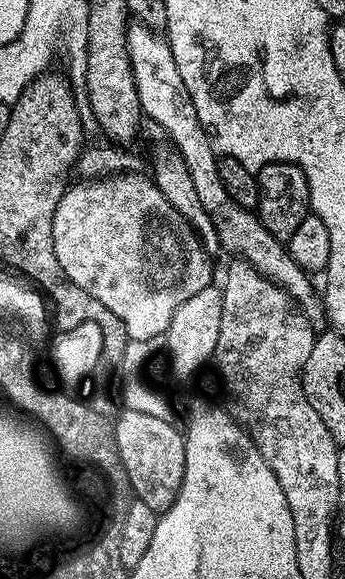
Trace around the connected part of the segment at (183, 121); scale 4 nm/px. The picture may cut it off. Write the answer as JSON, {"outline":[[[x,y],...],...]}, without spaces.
{"outline":[[[139,22],[129,23],[124,34],[141,113],[147,119],[149,116],[150,119],[157,120],[169,136],[165,137],[182,154],[186,168],[190,170],[190,182],[194,182],[194,190],[198,193],[198,202],[216,228],[218,244],[228,252],[236,252],[232,254],[239,254],[246,263],[254,266],[254,270],[258,270],[267,280],[277,284],[287,296],[292,297],[297,308],[311,322],[313,329],[323,329],[326,324],[324,301],[318,288],[312,285],[313,277],[302,266],[298,266],[298,262],[294,262],[285,241],[270,234],[270,230],[266,230],[255,211],[238,206],[238,202],[234,202],[230,194],[226,194],[222,178],[218,174],[217,153],[213,152],[208,133],[198,122],[192,99],[188,97],[188,91],[182,82],[182,74],[178,74],[178,66],[174,66],[174,56],[167,39],[160,37],[159,40],[156,36],[159,35],[153,29]]]}

